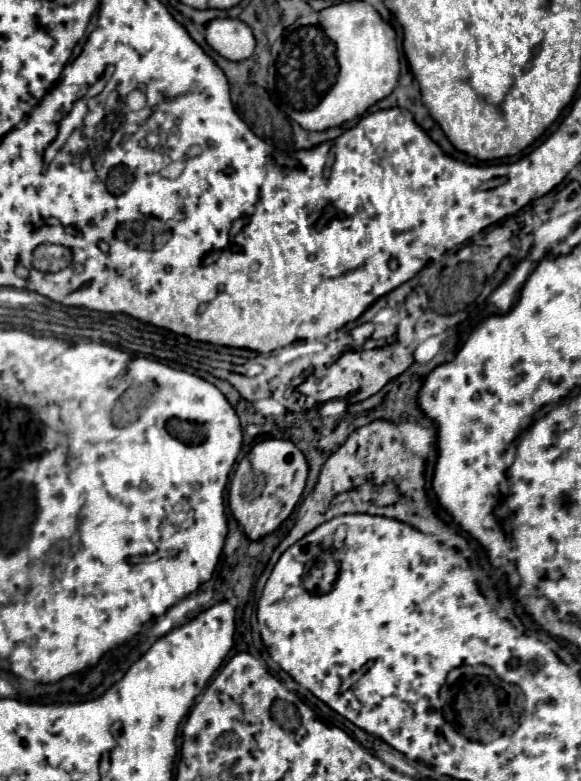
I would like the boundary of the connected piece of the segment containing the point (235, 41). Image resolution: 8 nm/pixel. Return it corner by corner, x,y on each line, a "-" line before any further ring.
215,18
207,24
207,42
223,58
239,62
253,54
253,30
237,18

